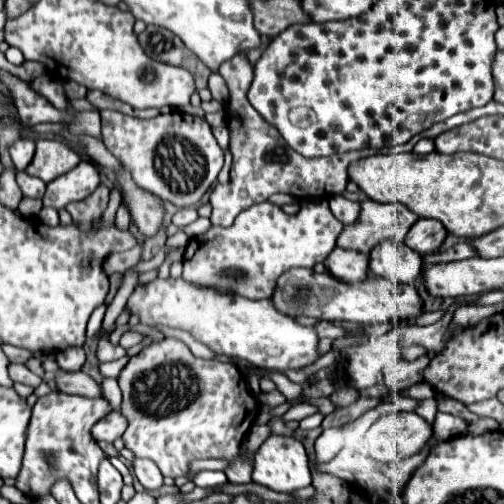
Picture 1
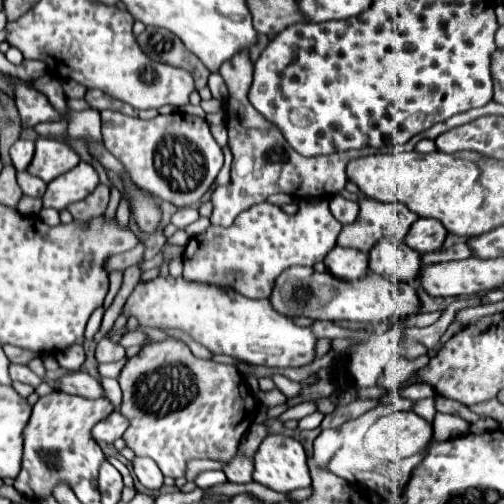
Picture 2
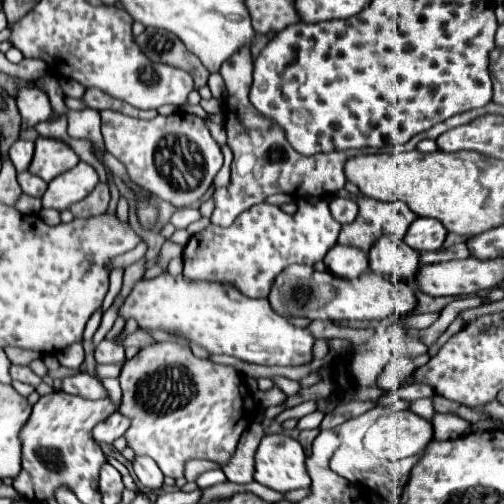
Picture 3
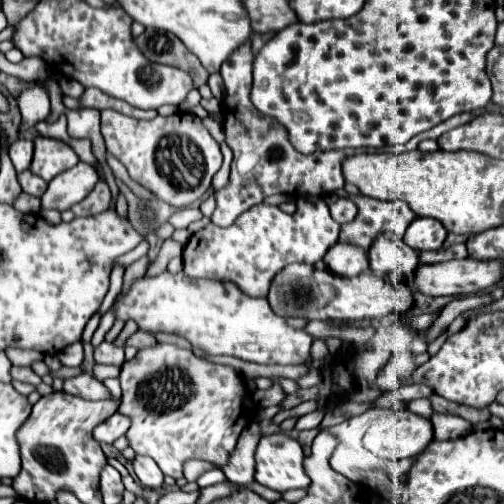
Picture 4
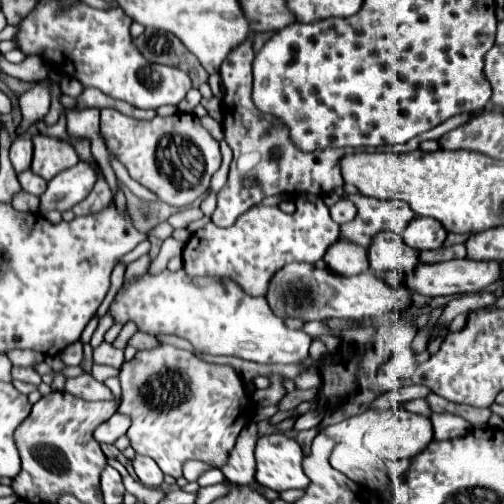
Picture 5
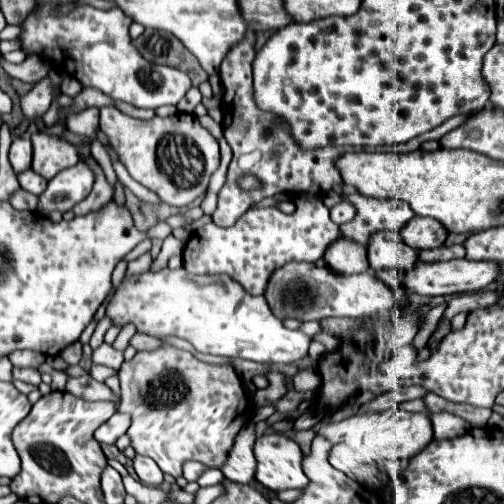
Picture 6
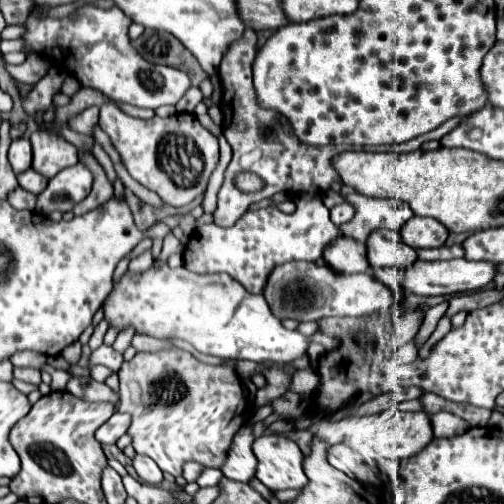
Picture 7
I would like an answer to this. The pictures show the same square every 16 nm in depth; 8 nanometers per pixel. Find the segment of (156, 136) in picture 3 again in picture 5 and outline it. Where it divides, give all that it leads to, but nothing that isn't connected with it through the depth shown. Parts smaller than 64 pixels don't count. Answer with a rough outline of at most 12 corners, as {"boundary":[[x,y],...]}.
{"boundary":[[100,110],[106,146],[170,206],[206,194],[220,148],[198,116]]}

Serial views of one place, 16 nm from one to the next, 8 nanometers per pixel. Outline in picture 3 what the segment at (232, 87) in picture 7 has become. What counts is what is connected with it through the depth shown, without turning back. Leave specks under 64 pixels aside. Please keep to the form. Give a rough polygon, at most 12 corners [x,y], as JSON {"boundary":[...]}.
{"boundary":[[252,54],[222,64],[230,184],[212,224],[270,194],[326,198],[360,150],[302,156],[252,106]]}

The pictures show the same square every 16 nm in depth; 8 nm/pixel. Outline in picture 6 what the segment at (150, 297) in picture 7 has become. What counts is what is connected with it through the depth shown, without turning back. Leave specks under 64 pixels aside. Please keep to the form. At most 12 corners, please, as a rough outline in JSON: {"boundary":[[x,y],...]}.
{"boundary":[[184,268],[124,276],[114,326],[260,364],[308,356],[264,296]]}

